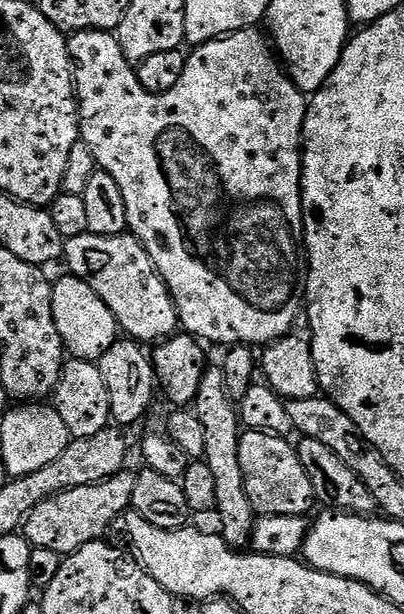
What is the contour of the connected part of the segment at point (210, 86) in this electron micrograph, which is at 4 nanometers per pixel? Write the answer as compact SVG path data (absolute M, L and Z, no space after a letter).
M249 29L246 31L236 31L233 35L226 35L222 39L212 39L209 43L199 44L195 48L196 52L191 52L186 61L186 69L179 79L178 85L174 89L163 91L156 95L152 91L147 91L140 84L136 76L136 67L128 62L128 58L122 53L122 45L115 34L110 31L74 31L67 36L68 55L74 61L74 78L76 80L76 98L80 109L80 138L90 149L90 153L96 158L99 170L110 173L114 181L118 181L118 189L122 189L122 201L126 201L126 213L128 214L128 231L139 239L140 243L146 249L146 253L154 261L156 271L164 279L164 284L168 286L168 292L172 294L172 300L176 303L176 312L180 315L180 327L187 334L195 335L201 341L209 339L212 343L224 343L223 345L269 345L275 343L277 339L283 338L285 334L297 326L298 320L302 315L302 304L306 299L305 275L306 275L306 248L304 245L304 207L300 203L300 174L304 168L304 153L302 144L304 142L304 118L308 112L308 103L306 102L305 92L300 91L294 85L294 81L289 77L287 70L282 66L273 44L266 38L265 32L260 29Z

